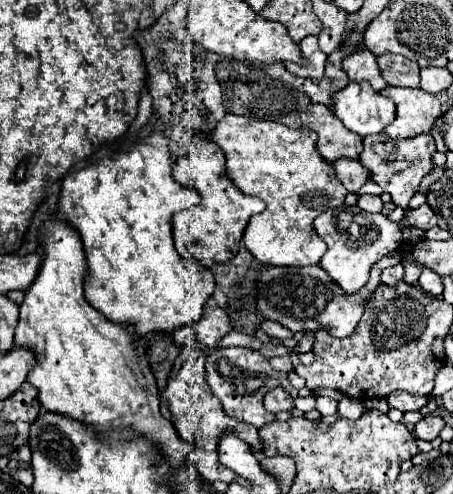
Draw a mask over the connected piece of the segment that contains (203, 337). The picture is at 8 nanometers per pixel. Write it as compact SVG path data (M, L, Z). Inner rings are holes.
M205 307L203 315L197 323L179 327L171 333L171 337L181 345L195 345L197 341L205 347L217 347L219 339L231 329L229 317L219 307ZM193 335L193 337L191 337Z

